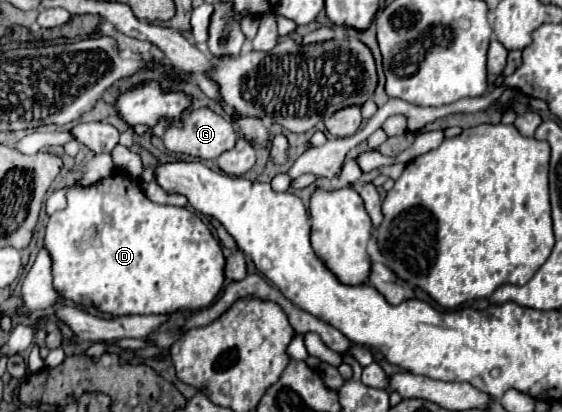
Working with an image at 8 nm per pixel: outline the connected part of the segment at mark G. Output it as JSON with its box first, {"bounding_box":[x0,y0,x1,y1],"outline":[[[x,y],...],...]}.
{"bounding_box":[163,108,237,160],"outline":[[[199,108],[185,116],[183,128],[169,126],[163,136],[163,144],[171,152],[211,160],[237,144],[237,130],[211,108]]]}

